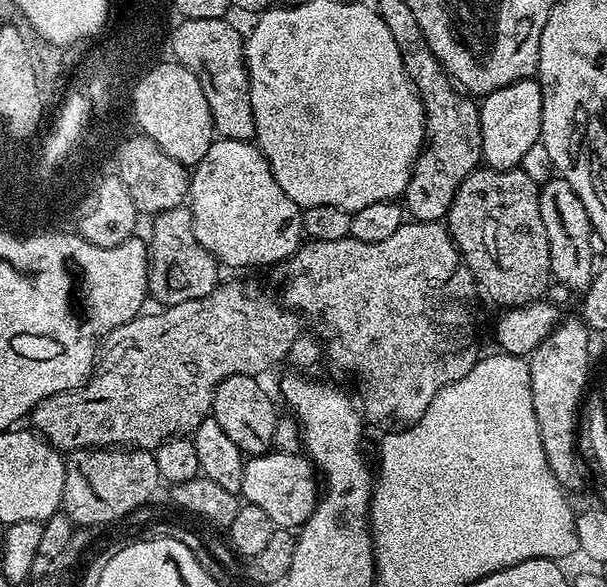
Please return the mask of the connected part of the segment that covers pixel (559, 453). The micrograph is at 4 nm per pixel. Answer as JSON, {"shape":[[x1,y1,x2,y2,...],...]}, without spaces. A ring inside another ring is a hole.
{"shape":[[562,319,546,340,528,357,531,378,531,394,535,402,535,418,539,422,539,434,543,438,543,454,547,454,547,466,563,486,570,486,577,480,578,421,582,410,583,397,586,395,585,383,589,380,589,336,590,329,580,319]]}

